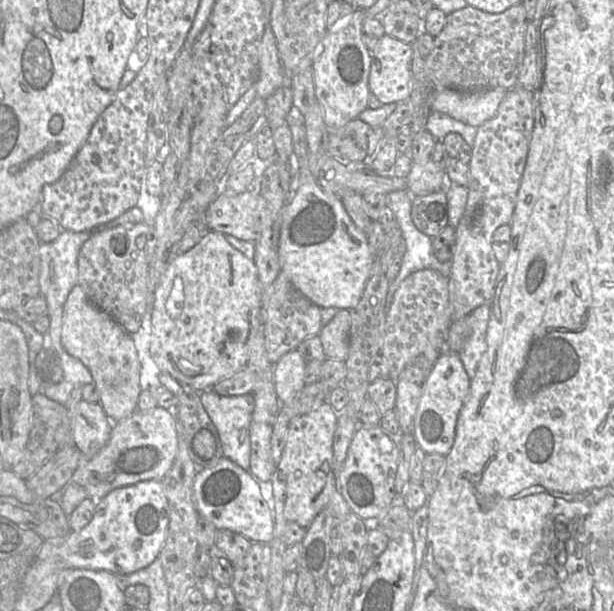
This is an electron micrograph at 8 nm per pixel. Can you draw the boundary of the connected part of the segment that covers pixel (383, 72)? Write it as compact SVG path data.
M386 34L372 52L369 90L383 104L409 99L412 59L412 44Z

